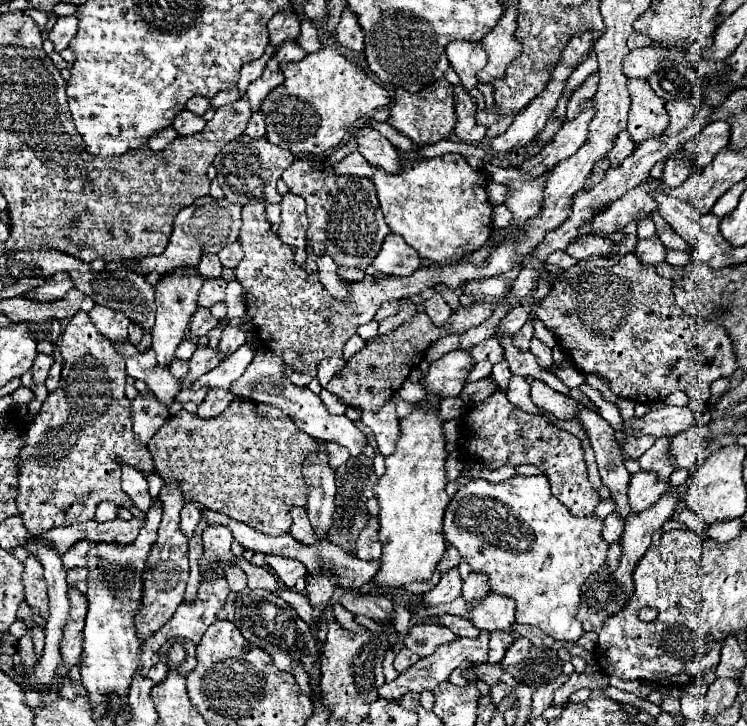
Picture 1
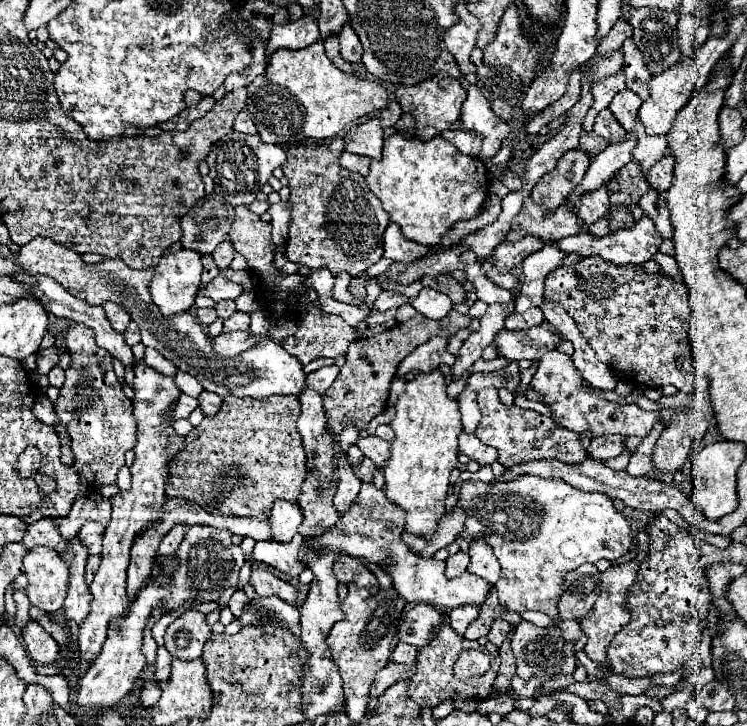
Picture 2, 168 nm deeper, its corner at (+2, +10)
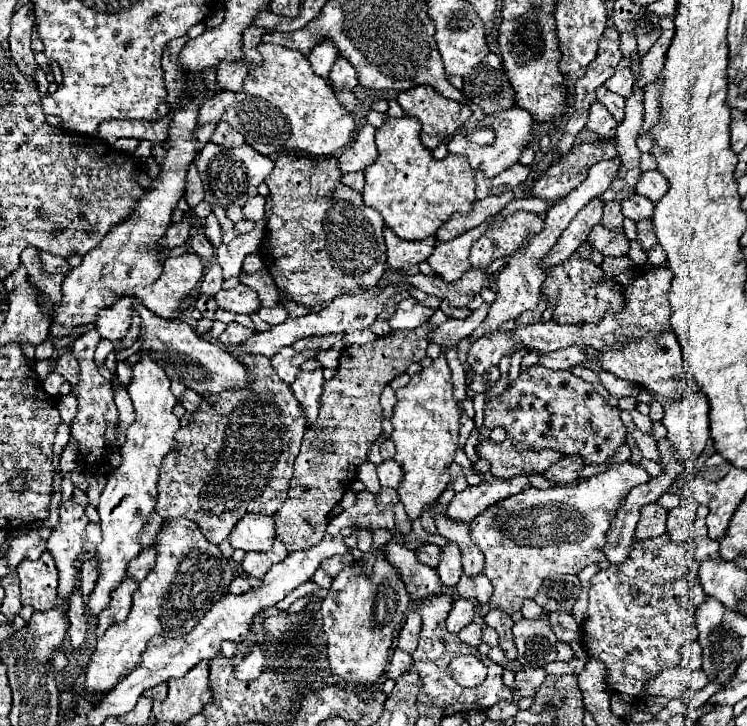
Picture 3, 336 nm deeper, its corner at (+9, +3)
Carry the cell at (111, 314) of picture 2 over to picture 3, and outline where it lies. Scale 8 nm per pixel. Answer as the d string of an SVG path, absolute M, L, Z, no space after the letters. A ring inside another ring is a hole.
M121 297L111 307L101 309L95 321L95 329L103 339L119 341L131 325L131 299Z

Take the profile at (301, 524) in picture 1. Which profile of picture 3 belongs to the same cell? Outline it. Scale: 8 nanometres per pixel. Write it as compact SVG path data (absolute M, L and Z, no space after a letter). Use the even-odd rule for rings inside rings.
M247 513L233 529L229 541L243 551L269 551L275 541L275 519L271 515Z

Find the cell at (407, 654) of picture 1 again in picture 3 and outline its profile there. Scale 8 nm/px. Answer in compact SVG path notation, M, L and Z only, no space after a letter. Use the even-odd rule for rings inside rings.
M395 649L385 675L387 675L389 679L397 679L397 677L401 677L403 673L407 673L407 671L411 669L411 665L413 665L411 655L409 655L409 653L403 653L401 649Z

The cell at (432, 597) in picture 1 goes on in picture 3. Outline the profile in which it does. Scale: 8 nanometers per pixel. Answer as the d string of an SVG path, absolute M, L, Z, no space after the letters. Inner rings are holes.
M449 541L447 547L441 549L441 561L439 561L439 577L443 581L443 585L457 585L461 575L463 575L463 565L461 565L461 551L455 543Z

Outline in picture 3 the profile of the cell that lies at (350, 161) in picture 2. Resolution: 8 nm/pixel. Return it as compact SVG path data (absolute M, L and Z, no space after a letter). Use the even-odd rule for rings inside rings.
M355 171L355 173L345 173L345 175L341 177L341 181L343 181L345 185L361 191L361 189L363 189L363 183L365 183L365 177L363 177L363 171Z

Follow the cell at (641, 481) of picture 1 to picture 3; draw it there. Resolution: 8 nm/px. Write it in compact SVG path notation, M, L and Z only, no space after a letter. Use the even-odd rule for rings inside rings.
M703 393L683 395L681 399L673 401L665 409L663 425L667 427L667 441L671 443L677 461L687 461L693 455L703 451L705 441L709 439L709 419L707 419L707 413L709 413L709 403L707 403L707 397Z

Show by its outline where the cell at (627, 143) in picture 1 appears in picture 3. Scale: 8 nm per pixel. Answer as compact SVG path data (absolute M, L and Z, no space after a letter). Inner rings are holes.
M595 101L595 103L591 105L591 109L589 109L587 127L589 127L591 131L595 131L601 141L611 141L611 139L615 139L617 123L615 123L615 119L607 113L607 109L603 109L603 105L599 105L599 101Z

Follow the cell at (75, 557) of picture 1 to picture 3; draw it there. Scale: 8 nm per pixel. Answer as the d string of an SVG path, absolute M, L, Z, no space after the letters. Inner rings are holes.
M89 523L87 527L87 535L85 535L85 545L87 545L87 551L85 551L85 558L91 559L95 556L96 552L93 552L95 545L101 541L101 527L95 525L95 523Z

